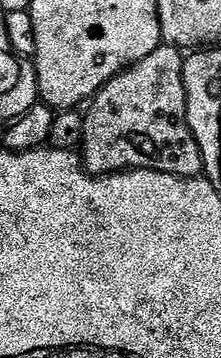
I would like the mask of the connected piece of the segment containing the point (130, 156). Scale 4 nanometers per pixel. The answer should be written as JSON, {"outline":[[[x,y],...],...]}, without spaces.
{"outline":[[[162,44],[146,60],[111,78],[91,99],[84,114],[82,143],[84,168],[89,174],[103,176],[121,170],[157,170],[179,178],[204,174],[202,152],[188,123],[184,59],[177,47]]]}

